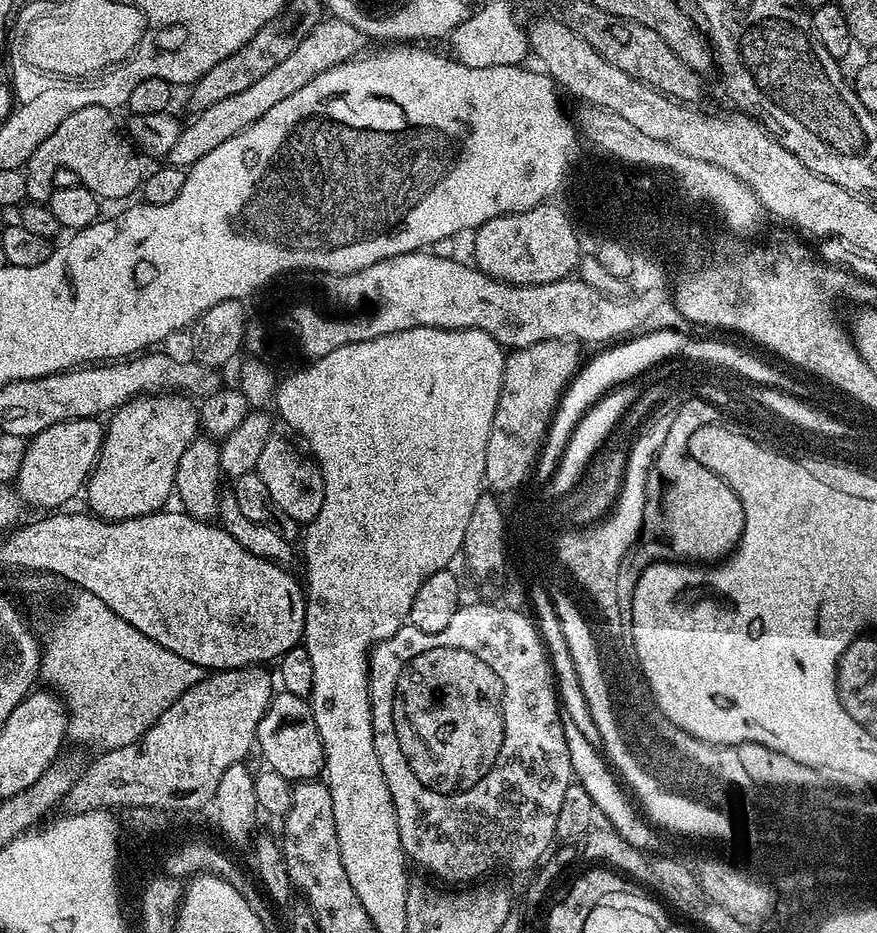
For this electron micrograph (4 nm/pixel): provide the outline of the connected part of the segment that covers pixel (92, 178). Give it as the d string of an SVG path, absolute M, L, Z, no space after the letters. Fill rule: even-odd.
M93 104L72 111L54 133L36 147L22 170L31 203L47 203L53 175L59 169L72 170L78 174L80 183L106 202L126 198L139 189L144 177L143 159L123 131L118 130L113 116L111 109Z

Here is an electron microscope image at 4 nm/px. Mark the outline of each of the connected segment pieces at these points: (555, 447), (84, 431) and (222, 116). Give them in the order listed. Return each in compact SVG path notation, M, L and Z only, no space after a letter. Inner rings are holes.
M648 330L643 334L633 335L623 342L613 343L611 346L597 351L600 353L589 364L587 361L577 371L567 388L564 389L564 393L561 394L560 403L556 406L556 413L552 415L552 421L548 424L548 432L544 435L543 444L540 445L540 454L536 457L535 474L555 472L559 466L559 460L563 456L563 451L566 450L567 443L570 442L571 428L578 426L579 420L607 392L643 375L644 365L650 364L654 360L660 360L660 357L663 357L665 353L679 349L680 344L684 344L684 340L680 340L680 334L678 336L655 336L652 330Z
M70 419L58 422L27 441L24 457L16 471L16 495L25 505L40 510L60 510L76 495L81 495L96 466L100 447L104 445L105 425L99 419Z
M335 18L321 19L320 23L314 25L310 34L294 46L294 50L274 70L269 70L263 78L258 78L258 82L253 82L246 90L241 90L238 94L230 94L230 98L222 98L222 102L214 102L214 106L206 106L206 110L195 113L192 121L185 123L178 134L178 142L174 142L174 150L170 150L167 156L167 163L178 166L185 170L191 168L198 158L206 158L214 146L222 146L226 138L234 138L246 126L258 122L262 114L267 114L273 106L278 106L290 94L302 90L306 82L314 82L318 74L330 70L347 60L361 55L366 48L366 37L350 22L342 22Z

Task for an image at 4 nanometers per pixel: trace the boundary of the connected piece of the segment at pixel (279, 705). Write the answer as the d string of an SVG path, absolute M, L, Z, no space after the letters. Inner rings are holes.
M283 690L272 697L262 722L258 722L255 747L264 755L264 764L273 768L282 778L299 782L317 779L324 772L324 747L314 722L311 703L305 697Z

